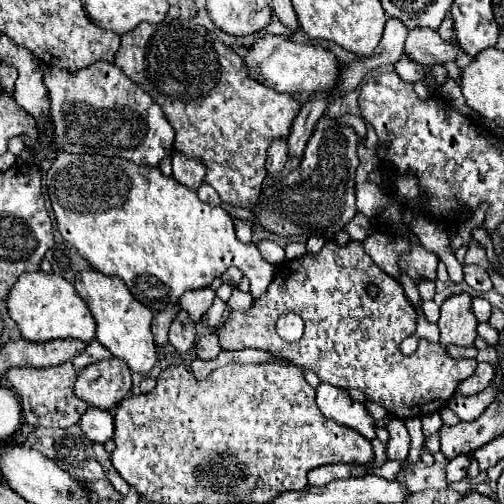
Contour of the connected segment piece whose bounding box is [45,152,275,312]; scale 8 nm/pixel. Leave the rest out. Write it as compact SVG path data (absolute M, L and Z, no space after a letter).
M59 152L45 174L45 182L61 236L73 244L93 268L103 274L119 276L129 292L153 312L171 308L187 290L207 288L231 266L239 268L243 276L249 278L253 298L267 294L275 266L261 258L255 244L239 242L233 220L221 206L201 202L195 190L179 184L175 178L165 178L159 168L137 166L125 158Z

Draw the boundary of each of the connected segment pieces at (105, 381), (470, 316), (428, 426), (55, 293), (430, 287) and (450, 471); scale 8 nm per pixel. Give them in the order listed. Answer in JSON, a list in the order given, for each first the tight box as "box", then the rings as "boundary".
[{"box":[75,358,131,408],"boundary":[[[111,358],[95,362],[77,374],[75,394],[89,406],[113,408],[131,390],[131,372],[123,360]]]},{"box":[439,294,479,346],"boundary":[[[455,294],[447,298],[441,306],[441,318],[439,318],[439,330],[441,330],[441,346],[457,344],[457,346],[473,346],[473,340],[477,338],[475,326],[479,324],[475,320],[473,308],[471,308],[471,296],[469,294]]]},{"box":[421,412,443,438],"boundary":[[[433,412],[433,414],[427,414],[427,416],[423,416],[421,422],[422,431],[425,438],[428,438],[434,432],[437,432],[439,428],[443,426],[443,422],[441,422],[441,418],[439,418],[439,412]]]},{"box":[7,272,95,344],"boundary":[[[25,272],[19,276],[15,286],[9,290],[7,308],[11,318],[19,324],[21,336],[31,342],[51,342],[51,340],[81,340],[89,344],[95,340],[95,318],[87,308],[85,300],[79,298],[73,284],[67,282],[63,276],[51,272]]]},{"box":[413,278,435,300],"boundary":[[[419,278],[419,280],[413,280],[417,290],[419,290],[419,296],[421,300],[433,300],[433,294],[435,294],[435,282],[433,280],[427,280],[427,278]]]},{"box":[447,454,469,484],"boundary":[[[465,454],[449,460],[449,464],[447,464],[447,482],[453,484],[453,482],[459,482],[459,480],[467,478],[467,468],[469,468],[469,458]]]}]

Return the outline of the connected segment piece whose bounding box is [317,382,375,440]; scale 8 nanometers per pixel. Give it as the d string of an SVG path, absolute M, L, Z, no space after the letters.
M321 382L317 388L317 406L325 418L331 418L339 424L345 424L365 438L375 438L375 422L367 414L361 402L355 402L347 396L345 390L335 388L333 384Z

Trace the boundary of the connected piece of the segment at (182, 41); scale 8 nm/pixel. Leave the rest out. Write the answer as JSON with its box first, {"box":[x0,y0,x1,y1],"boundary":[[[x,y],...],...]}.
{"box":[113,18,301,208],"boundary":[[[167,18],[161,24],[141,22],[137,28],[121,36],[121,46],[113,64],[119,66],[129,80],[143,88],[161,106],[175,130],[175,150],[203,162],[207,168],[205,184],[211,184],[225,204],[251,208],[259,202],[267,150],[275,140],[289,138],[291,126],[301,110],[299,100],[291,94],[271,92],[271,88],[255,84],[255,80],[247,76],[241,56],[237,56],[223,42],[209,38],[209,32],[193,20]]]}

